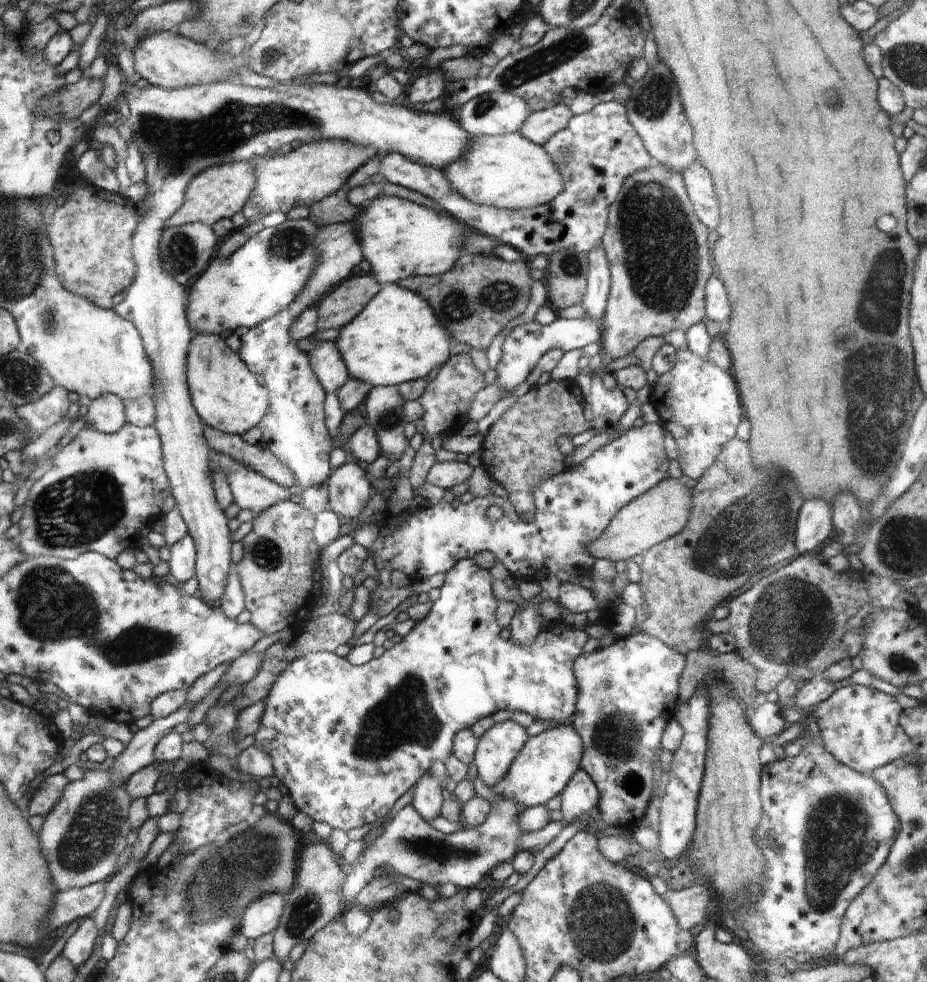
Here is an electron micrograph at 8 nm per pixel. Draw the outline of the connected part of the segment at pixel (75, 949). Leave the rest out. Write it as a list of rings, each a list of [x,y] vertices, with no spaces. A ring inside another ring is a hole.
[[[90,917],[81,920],[77,930],[70,936],[61,954],[67,955],[77,966],[83,965],[97,944],[98,929]]]

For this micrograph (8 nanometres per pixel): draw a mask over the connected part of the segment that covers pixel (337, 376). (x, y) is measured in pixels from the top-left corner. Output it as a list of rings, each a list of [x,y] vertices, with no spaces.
[[[334,341],[320,342],[307,354],[310,356],[310,366],[325,392],[337,394],[338,390],[348,382],[350,376],[346,365],[342,362],[340,352],[334,346]]]

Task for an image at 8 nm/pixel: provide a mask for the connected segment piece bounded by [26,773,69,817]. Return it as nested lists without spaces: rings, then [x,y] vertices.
[[[64,773],[48,776],[46,782],[32,799],[26,802],[30,816],[46,816],[58,802],[65,786],[69,783]]]

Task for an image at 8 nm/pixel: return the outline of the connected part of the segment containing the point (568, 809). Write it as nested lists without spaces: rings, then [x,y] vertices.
[[[582,769],[576,770],[561,794],[563,815],[561,824],[563,827],[576,821],[578,817],[588,814],[600,802],[600,794],[596,784]]]

